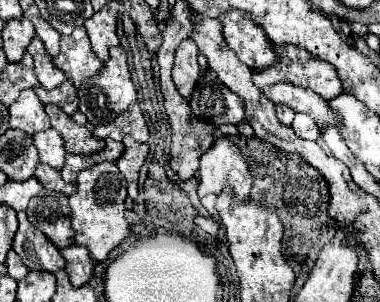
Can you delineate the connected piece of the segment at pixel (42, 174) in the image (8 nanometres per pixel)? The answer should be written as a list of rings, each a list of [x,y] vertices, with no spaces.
[[[38,163],[38,165],[36,165],[34,177],[36,177],[46,189],[50,189],[50,191],[60,191],[60,193],[66,193],[66,195],[72,195],[72,191],[76,191],[76,185],[62,181],[58,169],[48,167],[48,165],[44,165],[44,163]]]

